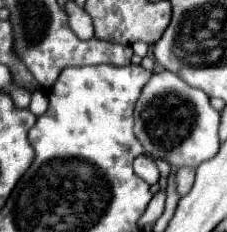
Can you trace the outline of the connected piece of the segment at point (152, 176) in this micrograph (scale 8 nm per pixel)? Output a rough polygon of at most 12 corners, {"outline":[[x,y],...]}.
{"outline":[[147,155],[135,157],[133,169],[141,179],[159,181],[159,169]]}

